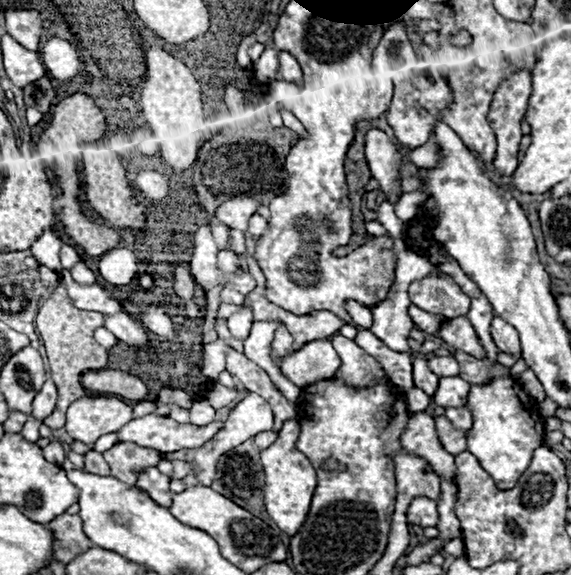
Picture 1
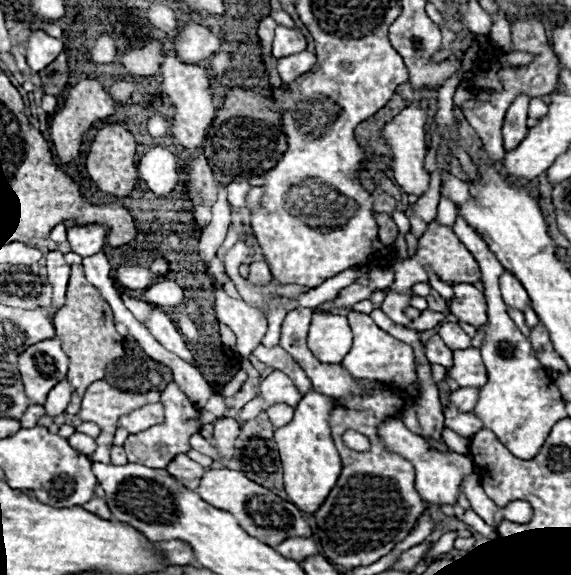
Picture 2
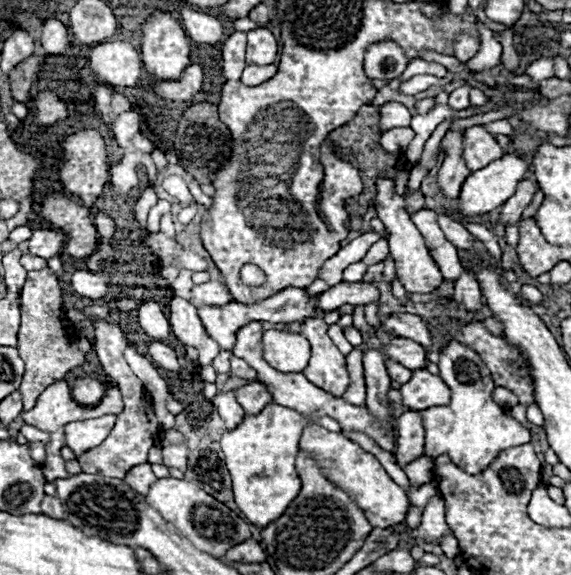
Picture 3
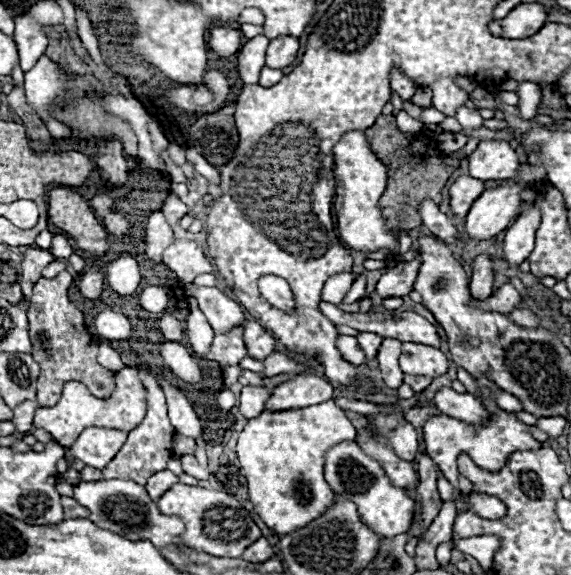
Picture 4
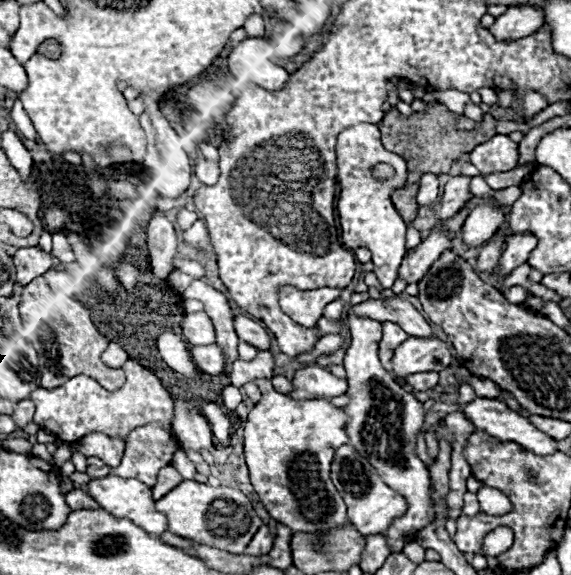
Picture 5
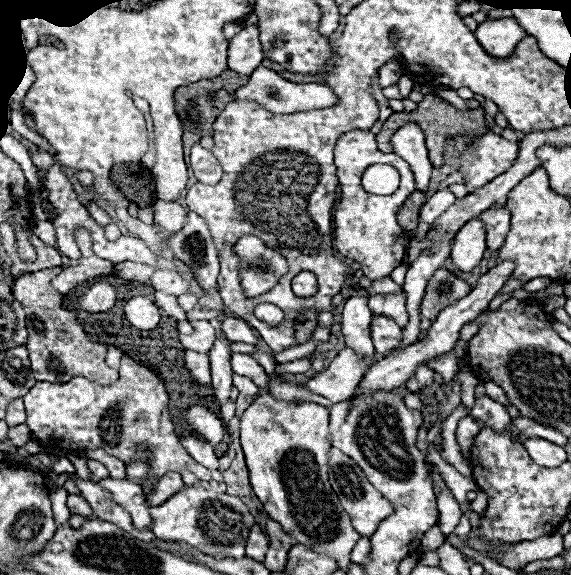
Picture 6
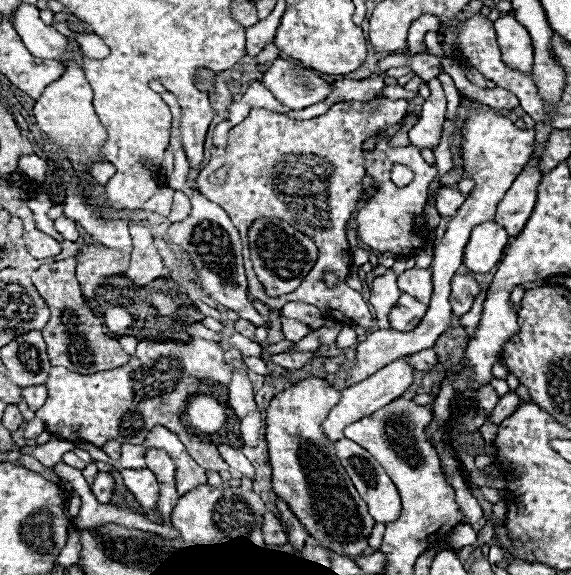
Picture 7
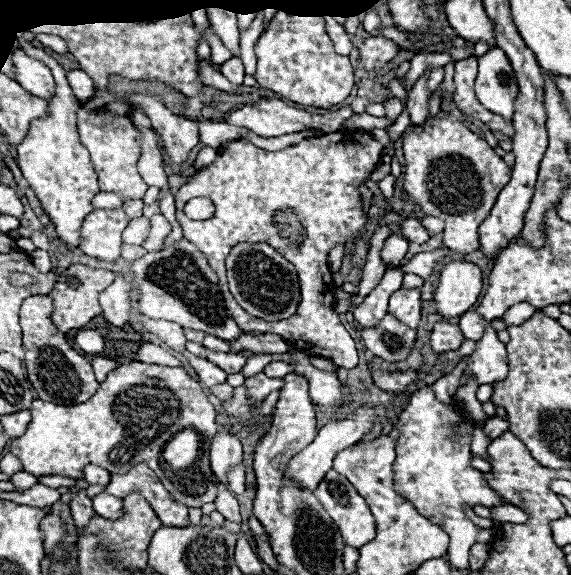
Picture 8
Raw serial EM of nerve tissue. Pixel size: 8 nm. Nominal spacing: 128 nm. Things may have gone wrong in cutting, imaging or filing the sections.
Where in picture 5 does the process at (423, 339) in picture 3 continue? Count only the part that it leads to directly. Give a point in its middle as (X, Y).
(394, 309)

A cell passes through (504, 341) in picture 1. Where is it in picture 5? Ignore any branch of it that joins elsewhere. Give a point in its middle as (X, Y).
(491, 256)

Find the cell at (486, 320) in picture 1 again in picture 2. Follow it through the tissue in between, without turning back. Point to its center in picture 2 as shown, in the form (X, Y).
(519, 403)

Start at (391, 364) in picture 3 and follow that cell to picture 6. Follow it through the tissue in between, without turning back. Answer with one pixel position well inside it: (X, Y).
(422, 378)

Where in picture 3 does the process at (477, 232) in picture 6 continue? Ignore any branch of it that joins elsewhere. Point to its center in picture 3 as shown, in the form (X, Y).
(487, 189)

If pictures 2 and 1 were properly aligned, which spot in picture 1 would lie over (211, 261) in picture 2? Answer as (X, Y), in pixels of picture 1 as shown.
(197, 278)

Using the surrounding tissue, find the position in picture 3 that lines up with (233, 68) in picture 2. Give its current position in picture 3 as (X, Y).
(201, 80)

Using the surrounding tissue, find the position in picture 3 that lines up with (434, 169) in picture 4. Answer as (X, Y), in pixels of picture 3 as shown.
(414, 161)

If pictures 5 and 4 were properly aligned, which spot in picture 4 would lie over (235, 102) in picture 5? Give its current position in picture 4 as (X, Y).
(233, 108)

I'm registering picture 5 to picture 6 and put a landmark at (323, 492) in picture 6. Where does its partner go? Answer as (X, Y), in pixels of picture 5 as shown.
(327, 488)

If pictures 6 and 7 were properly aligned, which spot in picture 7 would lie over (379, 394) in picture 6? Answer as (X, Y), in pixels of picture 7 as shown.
(399, 385)

